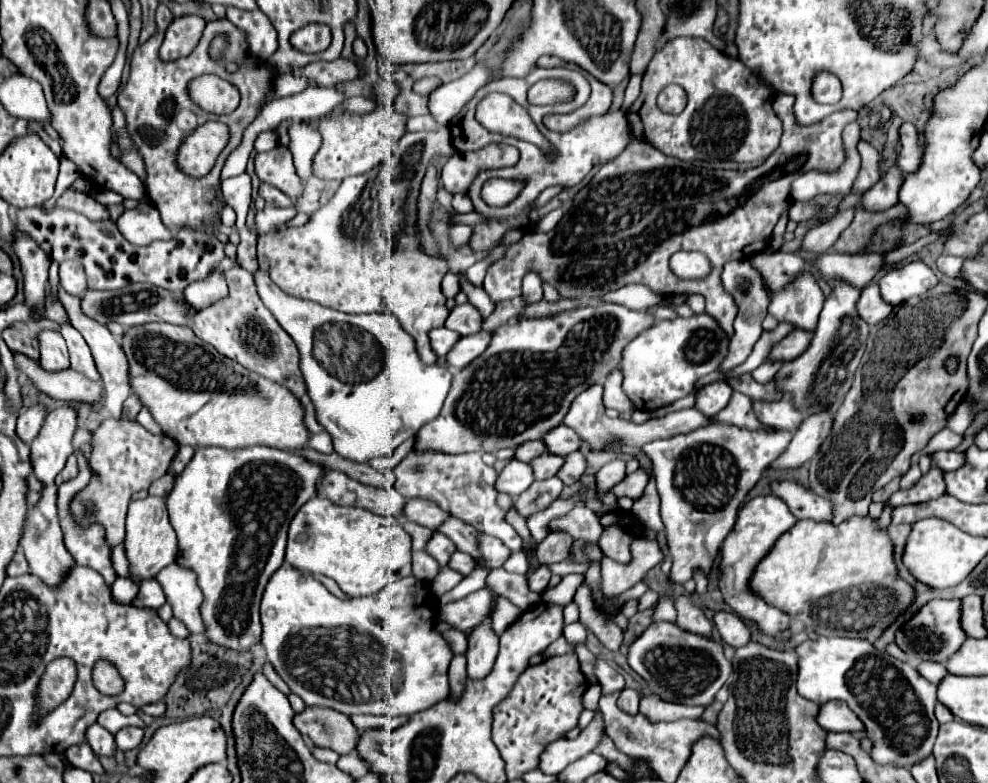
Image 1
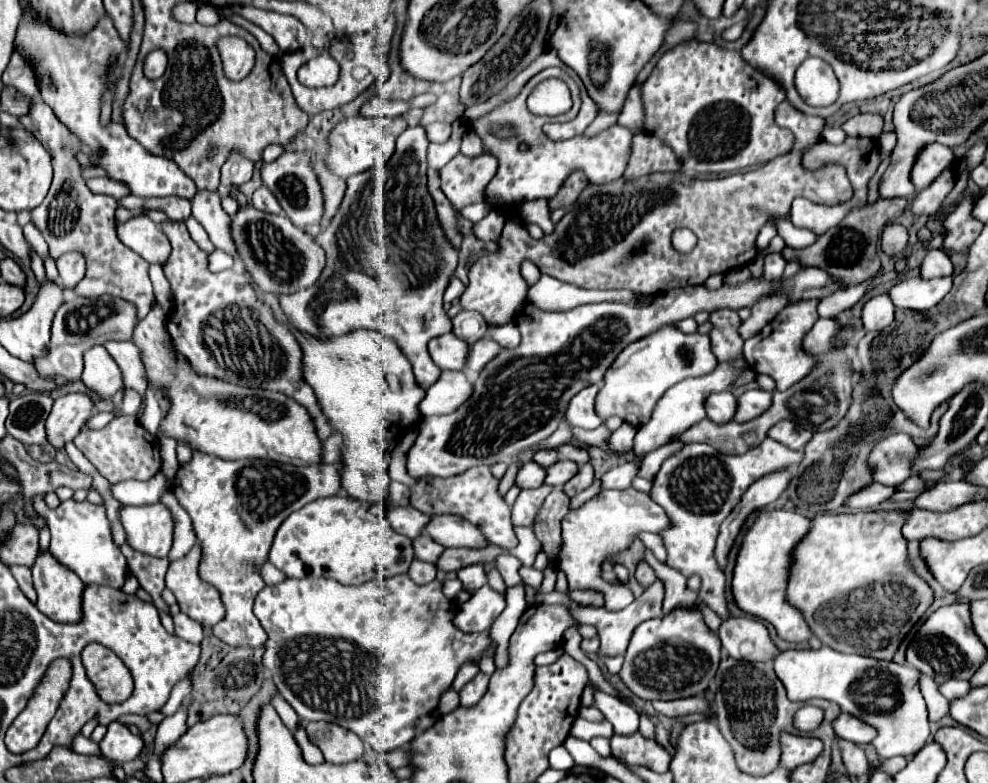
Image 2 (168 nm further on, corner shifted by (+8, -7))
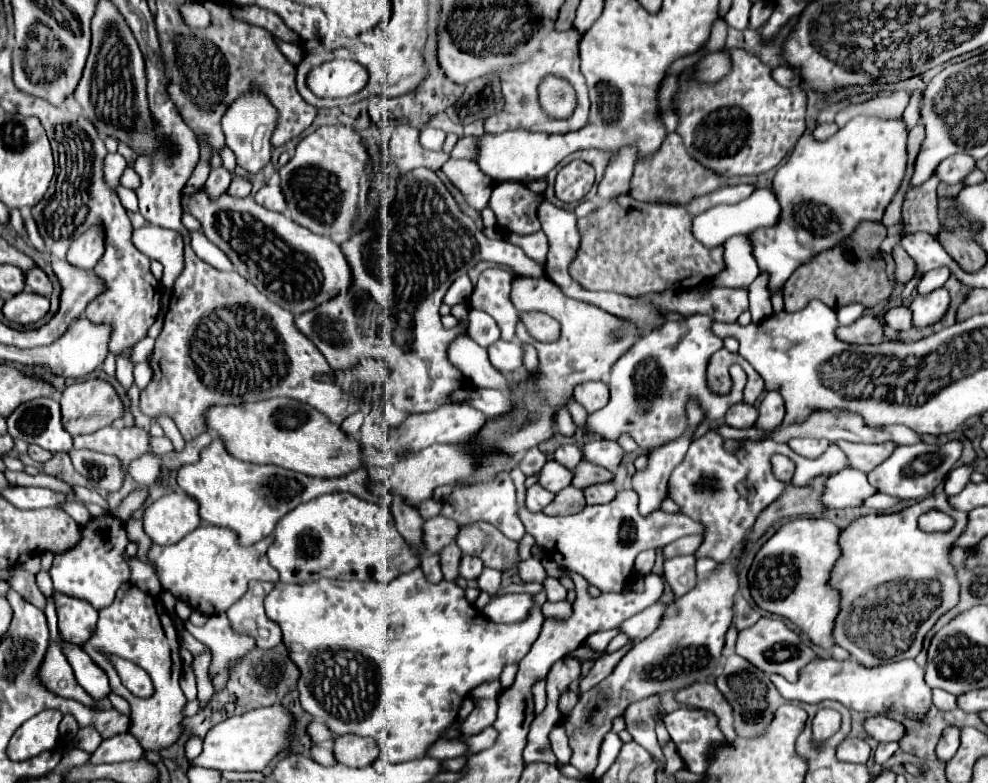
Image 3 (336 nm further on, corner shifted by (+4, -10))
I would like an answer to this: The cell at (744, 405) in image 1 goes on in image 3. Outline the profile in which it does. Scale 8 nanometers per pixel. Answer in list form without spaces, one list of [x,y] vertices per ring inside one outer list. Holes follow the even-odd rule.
[[[768,391],[758,407],[758,419],[754,427],[768,431],[778,427],[782,421],[784,421],[784,401],[780,399],[778,391]]]

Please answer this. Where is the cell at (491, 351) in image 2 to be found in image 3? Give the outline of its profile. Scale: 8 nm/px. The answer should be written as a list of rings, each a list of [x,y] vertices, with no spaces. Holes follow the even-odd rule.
[[[500,339],[488,347],[488,357],[490,357],[490,363],[494,363],[494,369],[508,375],[522,365],[522,345],[520,341]]]

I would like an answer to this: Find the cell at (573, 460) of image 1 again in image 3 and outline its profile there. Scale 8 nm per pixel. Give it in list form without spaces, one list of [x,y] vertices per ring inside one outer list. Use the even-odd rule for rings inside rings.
[[[596,483],[584,489],[584,497],[588,505],[596,505],[596,503],[608,503],[610,499],[614,499],[618,493],[614,483]]]

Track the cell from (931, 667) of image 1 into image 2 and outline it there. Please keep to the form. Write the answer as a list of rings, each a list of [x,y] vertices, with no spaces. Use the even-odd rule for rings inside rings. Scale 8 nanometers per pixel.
[[[948,680],[946,684],[942,684],[942,686],[938,686],[940,688],[940,692],[952,702],[952,700],[956,700],[956,698],[962,698],[962,696],[966,696],[970,690],[972,690],[972,686],[968,684],[968,682],[964,682],[964,680]]]

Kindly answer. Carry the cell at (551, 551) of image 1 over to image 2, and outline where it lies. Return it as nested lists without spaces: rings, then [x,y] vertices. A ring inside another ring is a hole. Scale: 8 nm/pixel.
[[[554,488],[550,496],[544,500],[536,520],[534,520],[534,532],[538,540],[544,546],[544,552],[548,554],[550,562],[556,560],[556,552],[560,546],[560,520],[570,512],[570,496],[562,492],[562,488]]]

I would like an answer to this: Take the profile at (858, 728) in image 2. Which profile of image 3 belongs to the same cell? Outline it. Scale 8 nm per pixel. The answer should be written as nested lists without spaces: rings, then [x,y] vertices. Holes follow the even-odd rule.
[[[878,715],[878,717],[868,717],[868,719],[864,721],[864,729],[866,729],[866,733],[868,733],[872,739],[876,739],[878,743],[900,741],[900,737],[904,735],[904,727],[902,727],[898,721],[890,719],[890,717],[882,717],[882,715]]]

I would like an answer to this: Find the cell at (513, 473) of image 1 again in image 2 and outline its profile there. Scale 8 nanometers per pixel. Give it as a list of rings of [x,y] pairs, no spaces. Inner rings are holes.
[[[530,460],[530,462],[522,464],[516,484],[520,488],[540,488],[544,484],[544,478],[546,478],[546,468],[542,468],[534,460]]]

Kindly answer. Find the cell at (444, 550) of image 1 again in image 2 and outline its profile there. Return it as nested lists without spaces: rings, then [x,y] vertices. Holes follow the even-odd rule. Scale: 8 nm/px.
[[[488,546],[482,550],[472,550],[472,548],[446,548],[442,554],[442,560],[438,560],[438,568],[444,572],[458,572],[460,568],[472,566],[472,564],[492,564],[496,556],[504,554],[508,550],[498,548],[498,546]]]

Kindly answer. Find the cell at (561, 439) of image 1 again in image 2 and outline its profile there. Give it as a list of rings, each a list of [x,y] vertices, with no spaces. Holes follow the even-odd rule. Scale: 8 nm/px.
[[[574,442],[560,446],[558,452],[560,452],[560,458],[568,458],[568,460],[572,460],[572,462],[576,462],[576,464],[586,464],[586,462],[590,462],[588,450],[582,448],[582,446],[578,446],[578,444],[574,444]]]

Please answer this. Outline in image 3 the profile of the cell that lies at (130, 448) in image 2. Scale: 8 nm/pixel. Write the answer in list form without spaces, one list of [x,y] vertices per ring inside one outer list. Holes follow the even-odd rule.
[[[104,427],[92,435],[74,437],[74,449],[90,449],[118,457],[122,471],[128,475],[130,463],[152,451],[150,435],[140,427]]]

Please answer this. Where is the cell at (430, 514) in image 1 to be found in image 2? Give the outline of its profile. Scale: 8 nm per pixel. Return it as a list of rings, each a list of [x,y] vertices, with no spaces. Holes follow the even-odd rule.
[[[442,514],[442,516],[432,516],[430,528],[426,532],[438,540],[438,544],[452,548],[452,546],[466,546],[466,548],[484,548],[488,546],[484,534],[480,528],[462,516],[452,516],[452,514]]]

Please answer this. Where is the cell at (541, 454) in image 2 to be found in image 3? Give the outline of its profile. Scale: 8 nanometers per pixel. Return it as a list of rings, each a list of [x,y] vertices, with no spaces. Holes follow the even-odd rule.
[[[562,445],[554,451],[554,461],[562,463],[564,467],[574,469],[582,461],[582,451],[576,445]]]

